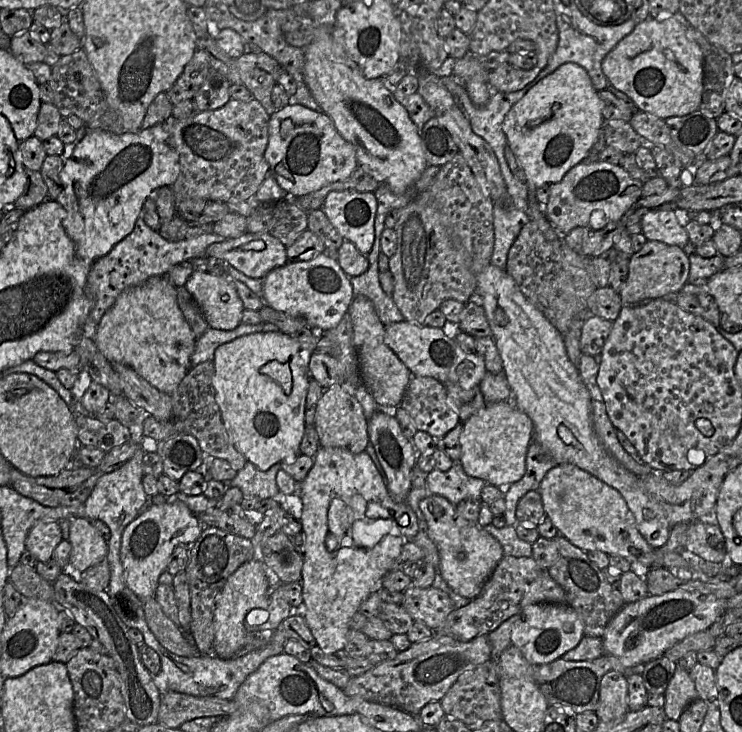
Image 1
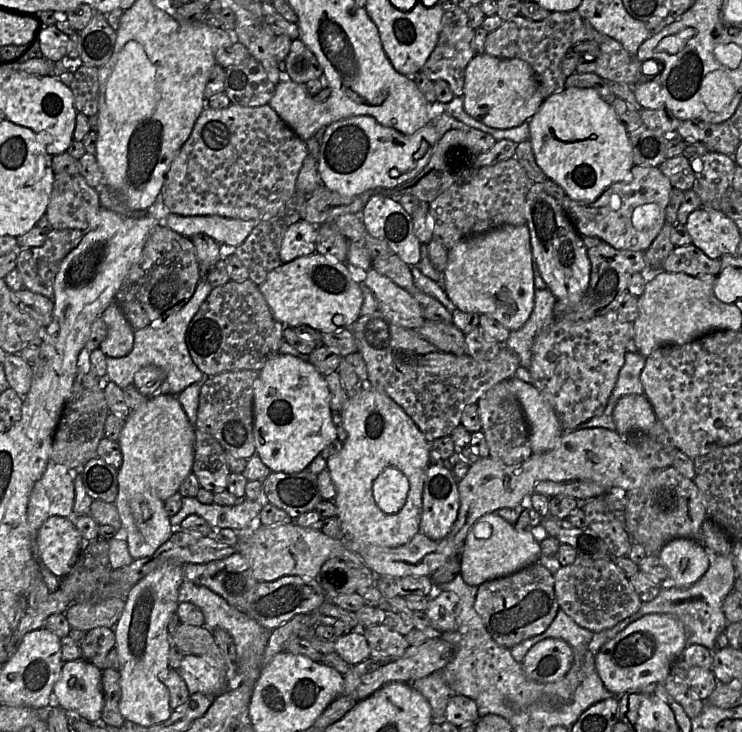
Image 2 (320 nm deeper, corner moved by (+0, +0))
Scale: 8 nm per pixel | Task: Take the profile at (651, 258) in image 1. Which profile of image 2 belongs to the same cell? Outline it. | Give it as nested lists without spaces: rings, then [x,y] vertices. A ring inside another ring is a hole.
[[[689,244],[675,247],[664,259],[661,270],[690,276],[717,275],[720,259],[709,258],[702,250]]]

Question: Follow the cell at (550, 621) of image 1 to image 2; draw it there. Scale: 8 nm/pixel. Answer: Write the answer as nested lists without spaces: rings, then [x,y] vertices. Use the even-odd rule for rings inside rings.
[[[546,638],[529,649],[522,666],[528,679],[546,684],[563,678],[570,670],[573,660],[573,650],[567,642]]]

